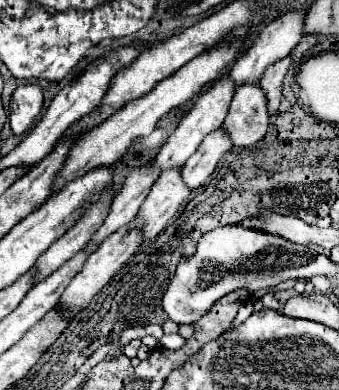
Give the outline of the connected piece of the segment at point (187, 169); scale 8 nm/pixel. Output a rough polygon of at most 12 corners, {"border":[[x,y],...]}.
{"border":[[222,129],[210,133],[182,167],[194,193],[232,149]]}

